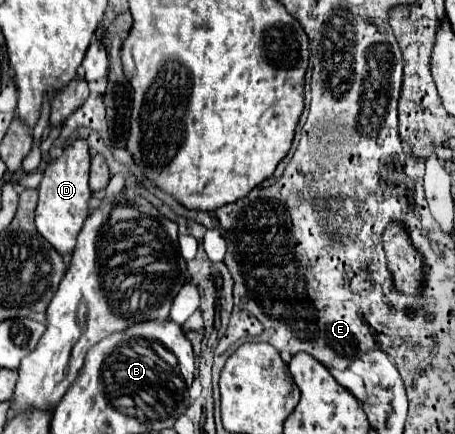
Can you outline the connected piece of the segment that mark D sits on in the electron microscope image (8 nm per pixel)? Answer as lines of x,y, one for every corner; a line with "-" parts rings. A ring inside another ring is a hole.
78,139
74,145
64,149
64,155
60,159
48,165
38,187
40,199
36,207
36,229
60,255
68,255
74,251
76,237
86,217
90,215
88,201
92,197
92,191
88,189
88,169
90,169
88,145
86,141

